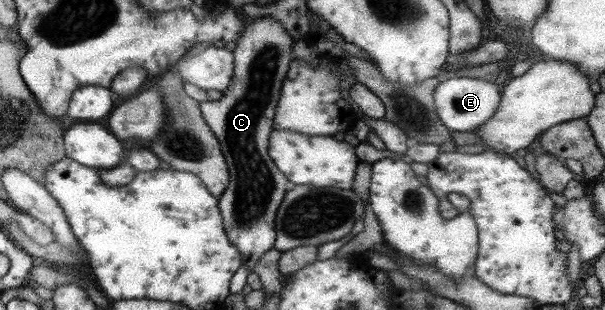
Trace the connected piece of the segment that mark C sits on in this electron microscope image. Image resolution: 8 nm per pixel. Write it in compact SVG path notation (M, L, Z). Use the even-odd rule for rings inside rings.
M262 16L256 19L245 19L244 28L235 42L232 51L234 60L234 70L232 79L226 91L216 101L204 101L199 103L200 115L202 119L218 141L220 152L228 167L228 184L224 192L218 198L218 212L222 219L222 227L226 230L226 236L230 244L234 245L240 255L242 264L248 272L253 272L254 264L258 257L274 246L275 230L274 215L282 202L286 177L276 168L272 159L268 156L267 146L272 132L272 118L274 116L276 102L280 96L280 86L282 80L288 72L288 62L290 62L290 44L292 38L280 22L269 16Z

